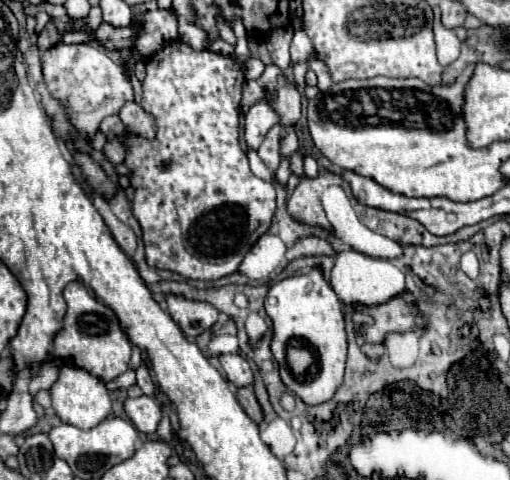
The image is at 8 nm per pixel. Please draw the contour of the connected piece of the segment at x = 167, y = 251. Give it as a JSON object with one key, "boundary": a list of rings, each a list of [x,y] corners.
{"boundary":[[[181,41],[177,45],[165,45],[165,49],[157,51],[153,57],[147,59],[147,77],[143,81],[143,103],[141,103],[141,107],[147,109],[151,115],[155,115],[157,137],[153,141],[147,141],[147,139],[141,139],[141,137],[127,137],[129,151],[127,151],[125,165],[133,171],[133,175],[131,175],[131,185],[135,187],[133,215],[143,229],[145,257],[147,257],[149,267],[169,269],[169,271],[175,271],[175,273],[187,277],[187,279],[215,281],[219,277],[225,277],[225,275],[231,275],[233,271],[237,271],[237,267],[241,265],[241,261],[249,253],[249,249],[255,245],[255,241],[263,233],[267,233],[267,229],[273,221],[273,213],[275,213],[275,187],[273,187],[273,183],[263,181],[263,179],[259,179],[251,173],[249,163],[247,163],[247,155],[239,145],[239,101],[241,101],[243,83],[245,83],[245,73],[243,73],[243,67],[241,67],[239,61],[235,61],[231,57],[225,57],[221,53],[209,51],[209,49],[195,51]]]}

